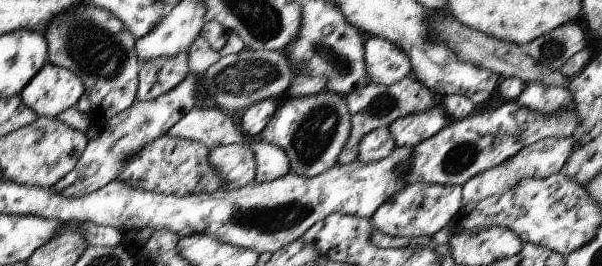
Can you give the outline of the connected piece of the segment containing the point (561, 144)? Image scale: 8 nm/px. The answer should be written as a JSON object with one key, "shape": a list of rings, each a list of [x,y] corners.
{"shape":[[[548,137],[537,140],[535,143],[521,149],[520,152],[517,152],[511,159],[504,161],[501,165],[477,174],[469,181],[466,181],[462,185],[462,207],[491,196],[506,193],[522,179],[541,179],[558,174],[573,150],[576,150],[576,142],[572,137]]]}

